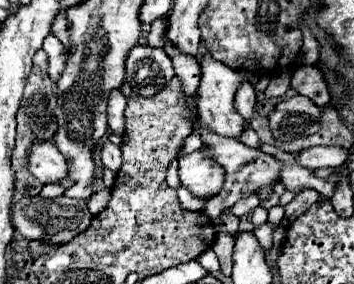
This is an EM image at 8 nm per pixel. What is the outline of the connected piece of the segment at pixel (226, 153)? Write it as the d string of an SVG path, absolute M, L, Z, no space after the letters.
M194 117L194 121L192 121L192 125L198 127L198 133L200 133L200 137L202 137L202 143L204 143L204 147L206 147L206 155L208 155L210 159L214 159L216 163L220 163L220 165L224 167L224 171L226 171L226 183L224 183L222 191L220 191L216 197L212 197L212 199L204 205L204 209L202 209L202 213L206 213L210 219L218 219L218 217L222 215L222 211L230 209L236 201L240 201L240 199L250 197L252 193L256 193L258 187L278 181L282 163L280 163L276 157L266 155L266 153L262 153L260 149L246 147L244 143L240 143L240 141L236 141L236 139L220 137L220 135L208 131L206 127L200 127L200 121L198 121L196 117Z

